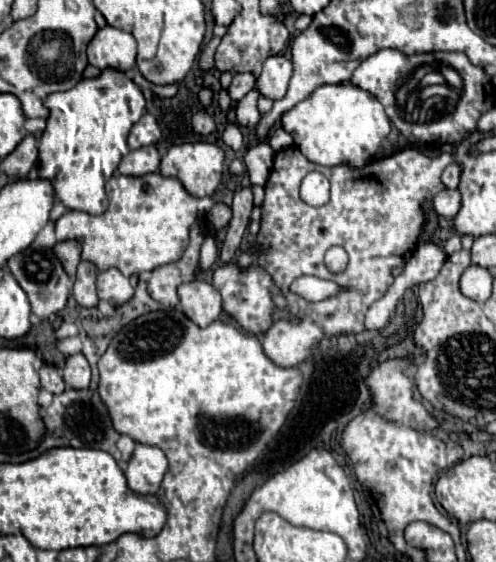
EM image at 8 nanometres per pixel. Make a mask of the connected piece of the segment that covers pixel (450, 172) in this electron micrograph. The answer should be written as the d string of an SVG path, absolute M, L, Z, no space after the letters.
M450 164L442 172L442 184L444 184L444 188L454 190L458 186L458 182L460 182L460 168L458 168L458 164Z

